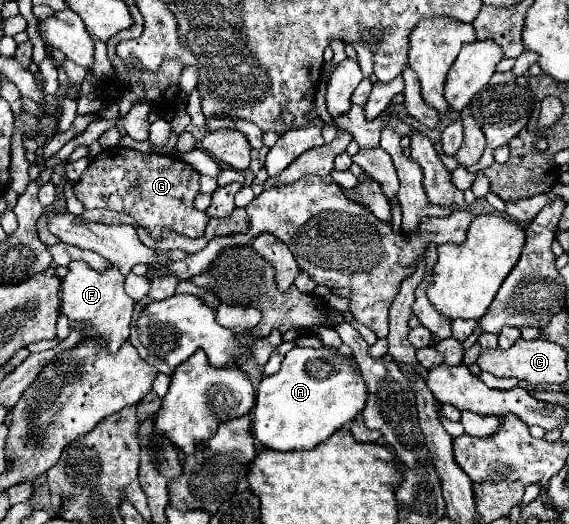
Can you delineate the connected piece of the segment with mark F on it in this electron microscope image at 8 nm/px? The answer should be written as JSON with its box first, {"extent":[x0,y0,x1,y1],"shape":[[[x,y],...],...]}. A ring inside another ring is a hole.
{"extent":[62,261,134,353],"shape":[[[72,261],[68,265],[68,275],[62,279],[62,313],[68,315],[72,323],[88,321],[90,325],[96,325],[94,337],[106,337],[110,345],[108,349],[116,353],[128,339],[134,315],[134,299],[124,291],[124,275],[118,265],[108,265],[108,269],[100,273],[84,261]]]}

